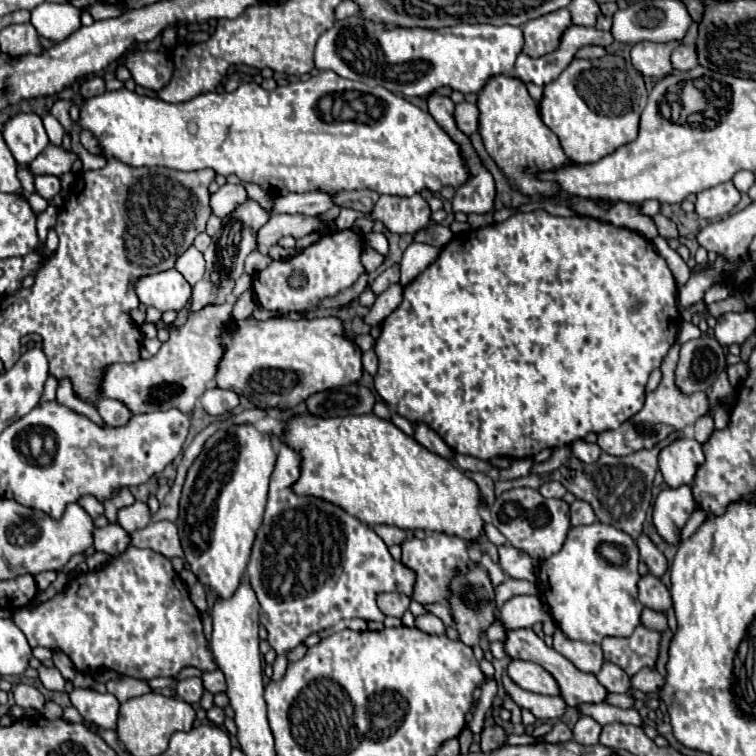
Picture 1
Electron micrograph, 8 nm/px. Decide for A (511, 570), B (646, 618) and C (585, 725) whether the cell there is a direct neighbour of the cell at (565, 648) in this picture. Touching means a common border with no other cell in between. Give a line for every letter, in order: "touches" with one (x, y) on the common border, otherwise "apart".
A: apart
B: apart
C: apart

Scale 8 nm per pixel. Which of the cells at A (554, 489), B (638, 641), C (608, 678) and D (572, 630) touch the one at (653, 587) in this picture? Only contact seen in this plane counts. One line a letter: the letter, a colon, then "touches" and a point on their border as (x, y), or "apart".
A: apart
B: apart
C: apart
D: touches (637, 593)

